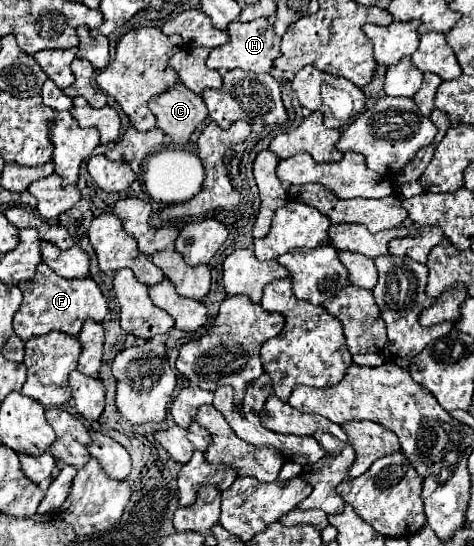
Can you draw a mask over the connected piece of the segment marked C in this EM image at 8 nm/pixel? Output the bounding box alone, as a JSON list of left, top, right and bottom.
[149,82,207,144]

